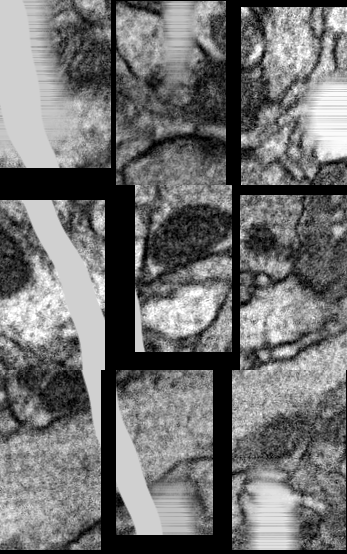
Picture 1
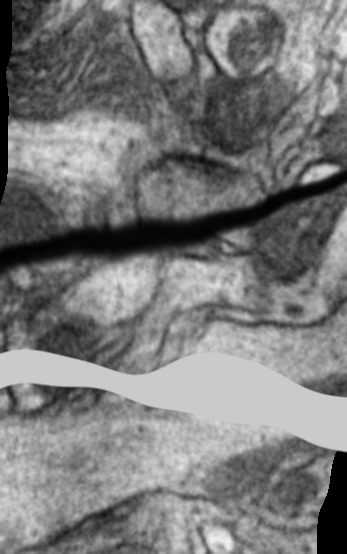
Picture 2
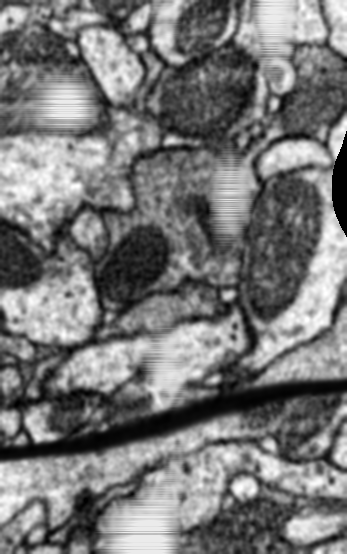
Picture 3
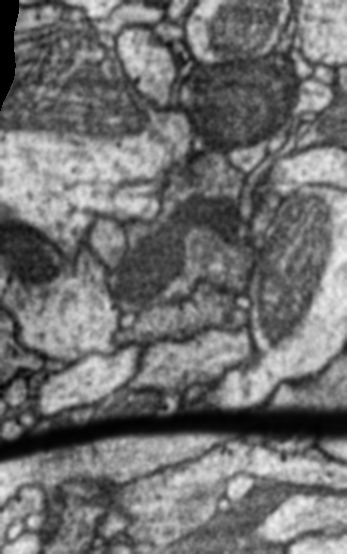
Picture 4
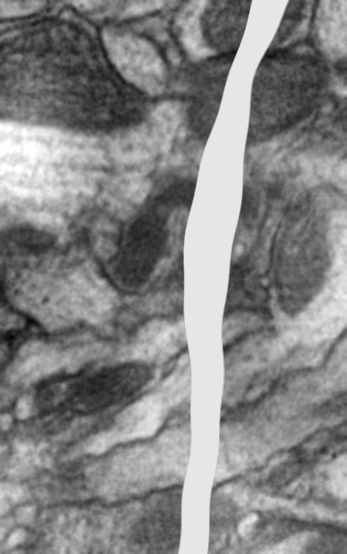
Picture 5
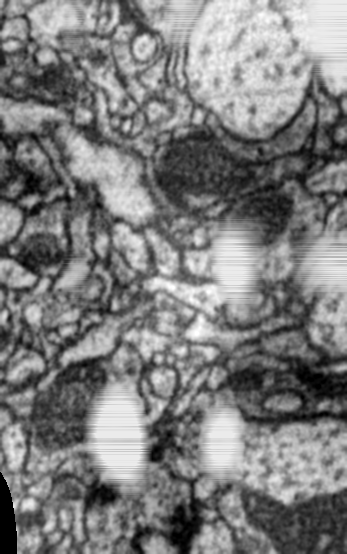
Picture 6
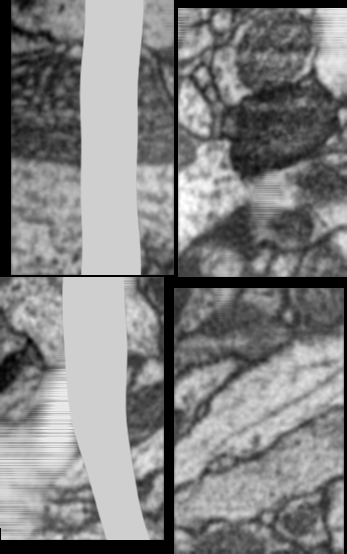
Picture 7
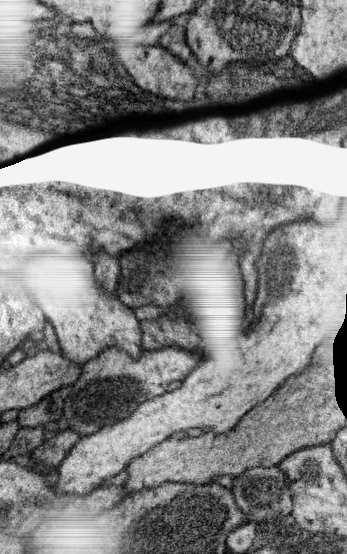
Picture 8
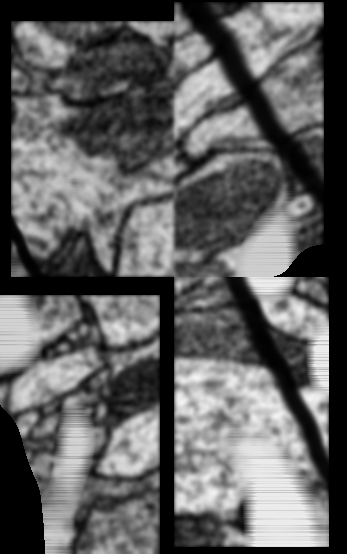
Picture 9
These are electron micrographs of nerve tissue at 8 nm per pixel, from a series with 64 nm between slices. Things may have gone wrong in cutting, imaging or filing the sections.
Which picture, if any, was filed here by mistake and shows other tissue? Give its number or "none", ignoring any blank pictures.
6

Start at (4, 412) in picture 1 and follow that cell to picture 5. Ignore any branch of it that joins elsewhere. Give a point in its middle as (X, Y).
(3, 424)

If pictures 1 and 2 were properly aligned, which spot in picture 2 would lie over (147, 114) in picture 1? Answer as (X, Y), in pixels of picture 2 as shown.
(158, 117)

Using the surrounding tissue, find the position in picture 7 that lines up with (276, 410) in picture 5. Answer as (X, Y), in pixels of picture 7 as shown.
(299, 449)

